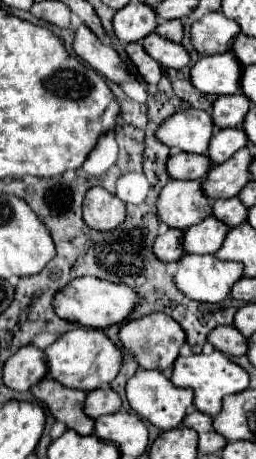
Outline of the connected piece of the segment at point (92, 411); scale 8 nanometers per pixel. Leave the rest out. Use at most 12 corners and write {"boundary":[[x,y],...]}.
{"boundary":[[109,386],[87,392],[89,418],[121,410],[121,398]]}

